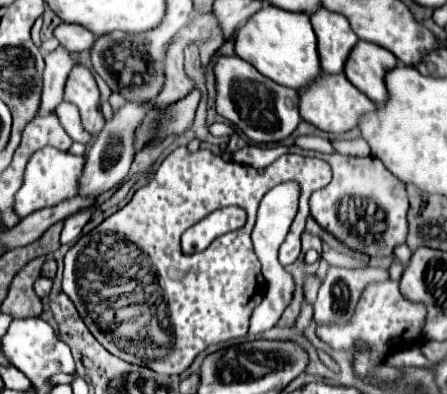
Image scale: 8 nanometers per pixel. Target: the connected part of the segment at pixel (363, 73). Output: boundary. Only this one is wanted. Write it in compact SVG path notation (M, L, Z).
M359 40L345 62L345 76L357 90L361 90L369 100L381 106L387 100L387 88L383 78L387 70L395 66L395 54L391 54L383 46Z

